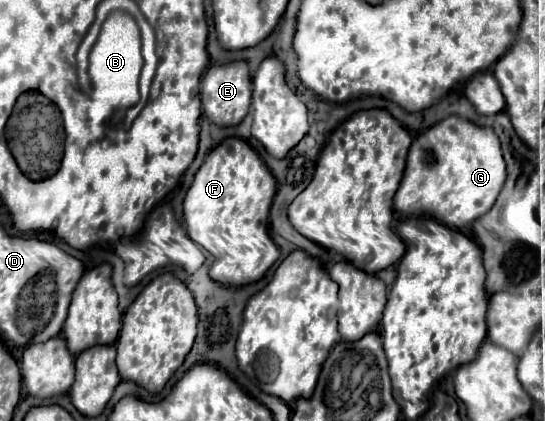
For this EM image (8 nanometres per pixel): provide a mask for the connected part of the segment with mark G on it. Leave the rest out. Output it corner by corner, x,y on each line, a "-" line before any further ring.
451,115
413,141
405,175
395,195
395,211
433,217
445,227
459,231
493,207
505,179
505,161
495,131

